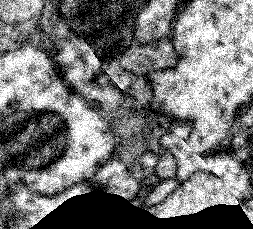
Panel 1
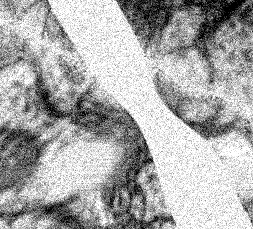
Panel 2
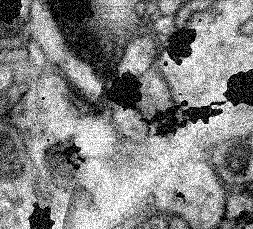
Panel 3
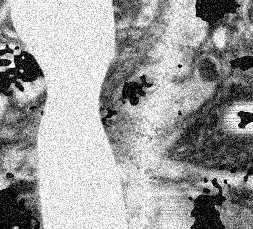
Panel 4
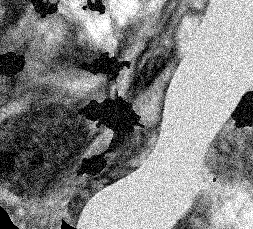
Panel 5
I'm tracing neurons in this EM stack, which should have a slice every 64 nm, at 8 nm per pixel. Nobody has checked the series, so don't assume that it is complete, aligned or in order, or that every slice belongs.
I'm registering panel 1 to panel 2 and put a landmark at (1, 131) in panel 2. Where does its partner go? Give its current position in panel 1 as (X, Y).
(28, 114)

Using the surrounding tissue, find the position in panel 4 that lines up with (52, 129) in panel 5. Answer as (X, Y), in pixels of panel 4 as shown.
(218, 141)

